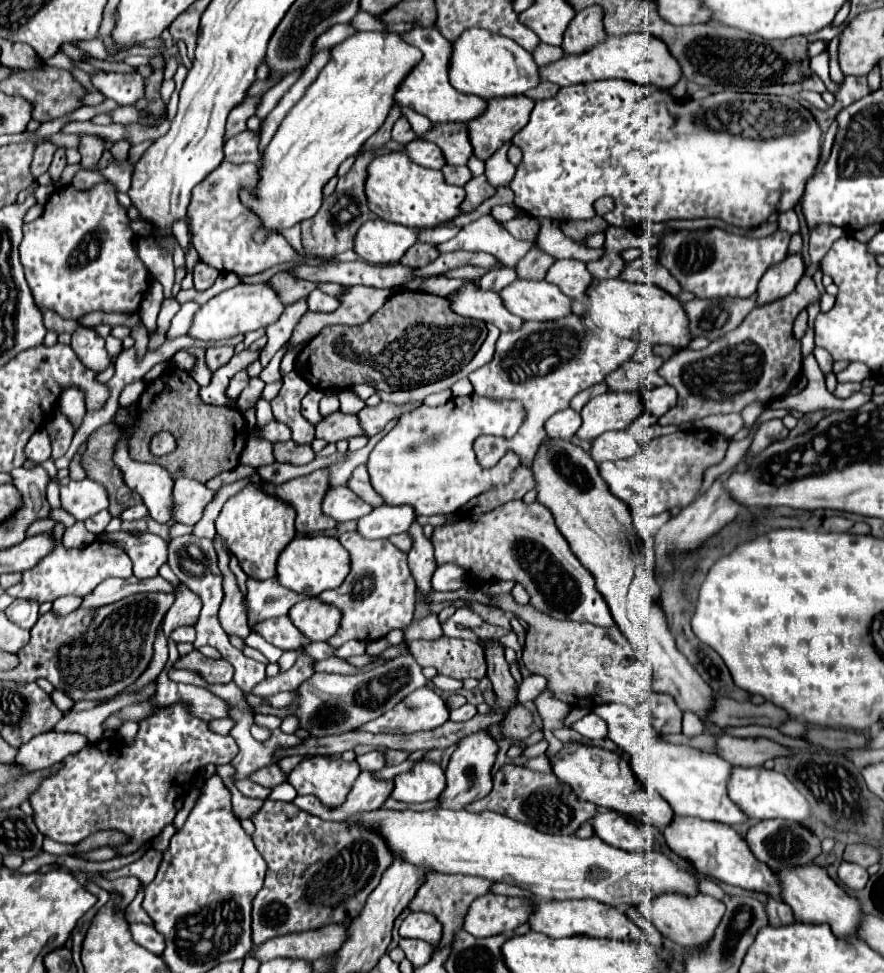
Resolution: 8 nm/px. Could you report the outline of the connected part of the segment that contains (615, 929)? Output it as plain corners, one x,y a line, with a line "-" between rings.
563,900
563,902
539,902
537,910
529,918
531,930
543,932
551,938
563,936
589,936
589,938
611,938
611,940
627,940
627,942
641,942
645,940
643,930
633,924
623,912
615,906
607,906
595,900

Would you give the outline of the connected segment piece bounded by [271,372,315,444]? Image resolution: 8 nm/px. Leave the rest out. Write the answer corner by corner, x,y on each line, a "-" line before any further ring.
289,372
283,376
281,392
277,394
277,398
271,400
275,420
287,424
293,432
293,438
297,438
299,444
313,442
313,438
315,438
313,426
301,416
301,408
299,408
301,398
309,390
311,390
311,386
297,372

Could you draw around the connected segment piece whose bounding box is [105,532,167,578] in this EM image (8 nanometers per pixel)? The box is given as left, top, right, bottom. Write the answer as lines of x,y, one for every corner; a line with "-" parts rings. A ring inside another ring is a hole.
125,532
105,534
107,542
121,546
127,550
133,560
133,574
137,578
155,578
159,568
167,562
167,542
157,534
143,534
141,538
133,538

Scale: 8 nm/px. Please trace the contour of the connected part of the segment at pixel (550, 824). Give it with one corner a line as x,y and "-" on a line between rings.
505,764
501,770
497,770
497,774
493,776
493,790
485,798
475,800
465,808
471,812
493,810
499,814
507,814
509,818
529,824
547,834
575,834
577,828
585,820
593,818
597,810
595,804
581,802
573,788
563,784
555,774
541,774
515,764

